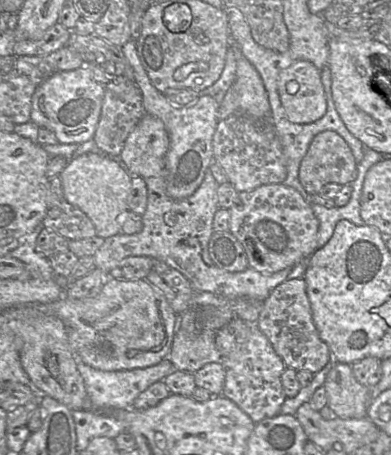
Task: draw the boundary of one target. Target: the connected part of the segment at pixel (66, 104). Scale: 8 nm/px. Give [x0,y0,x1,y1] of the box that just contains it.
[30,67,104,144]

